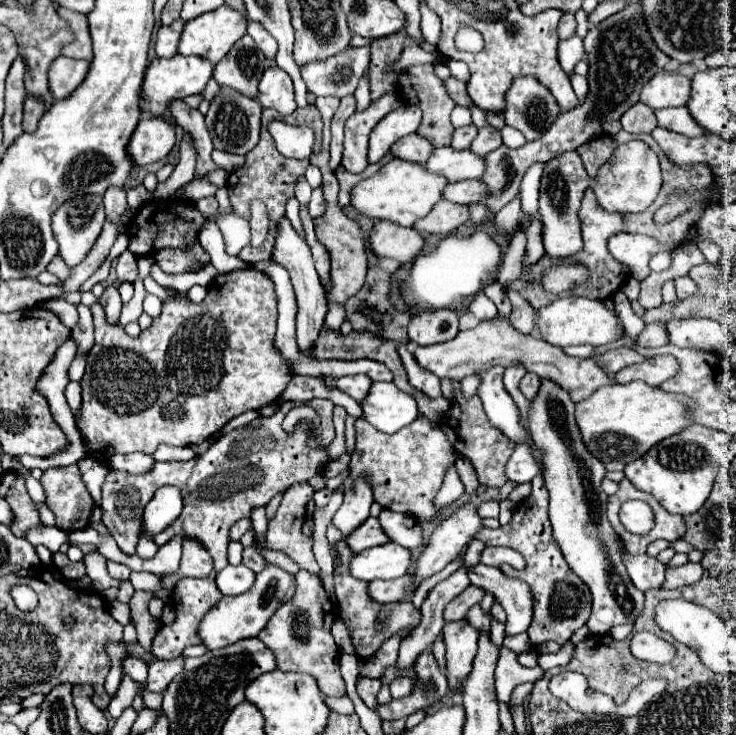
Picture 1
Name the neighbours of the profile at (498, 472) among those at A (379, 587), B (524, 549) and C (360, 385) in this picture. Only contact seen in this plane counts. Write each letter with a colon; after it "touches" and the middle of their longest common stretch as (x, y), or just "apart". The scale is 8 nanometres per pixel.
A: apart
B: apart
C: apart

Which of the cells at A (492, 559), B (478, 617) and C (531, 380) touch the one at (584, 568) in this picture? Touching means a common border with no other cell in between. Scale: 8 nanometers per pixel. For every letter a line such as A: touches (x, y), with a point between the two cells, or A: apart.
A: apart
B: apart
C: touches (538, 391)

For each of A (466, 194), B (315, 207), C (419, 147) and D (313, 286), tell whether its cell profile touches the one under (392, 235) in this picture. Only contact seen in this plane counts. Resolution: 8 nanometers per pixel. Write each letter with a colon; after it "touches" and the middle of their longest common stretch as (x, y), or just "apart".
A: apart
B: apart
C: apart
D: apart

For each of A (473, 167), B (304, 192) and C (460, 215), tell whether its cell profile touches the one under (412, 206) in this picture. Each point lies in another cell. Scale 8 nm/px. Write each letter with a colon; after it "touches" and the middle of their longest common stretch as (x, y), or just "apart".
A: touches (436, 173)
B: apart
C: touches (427, 213)

